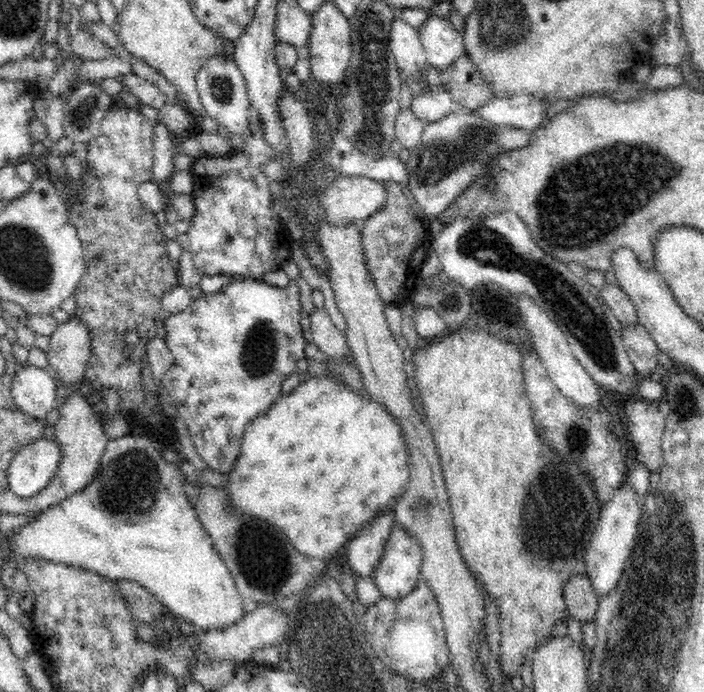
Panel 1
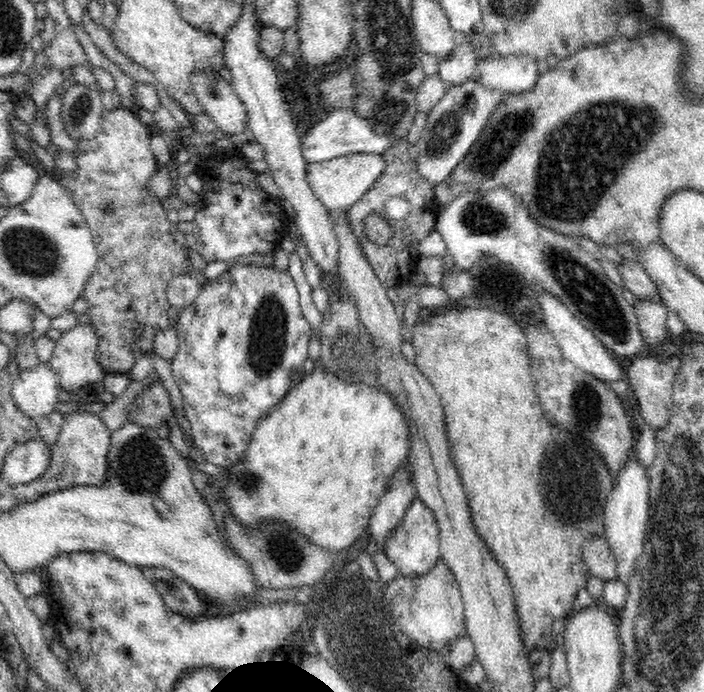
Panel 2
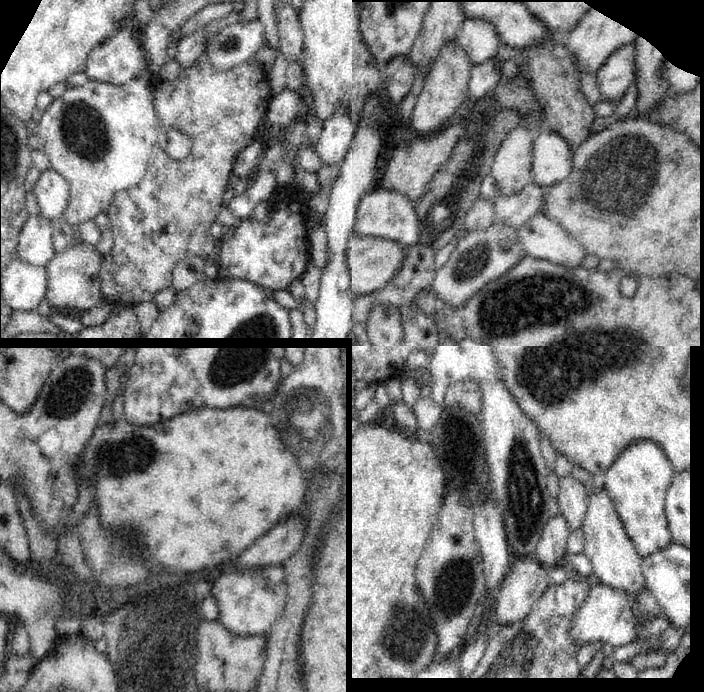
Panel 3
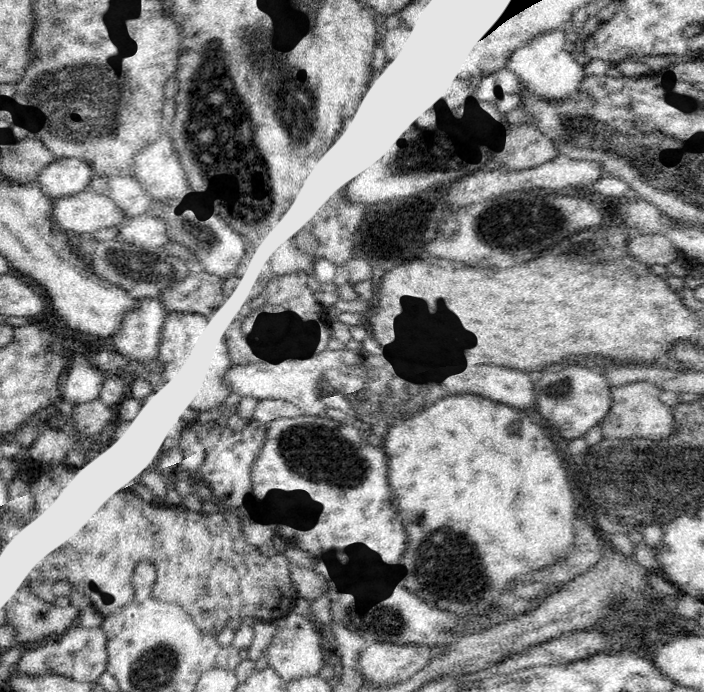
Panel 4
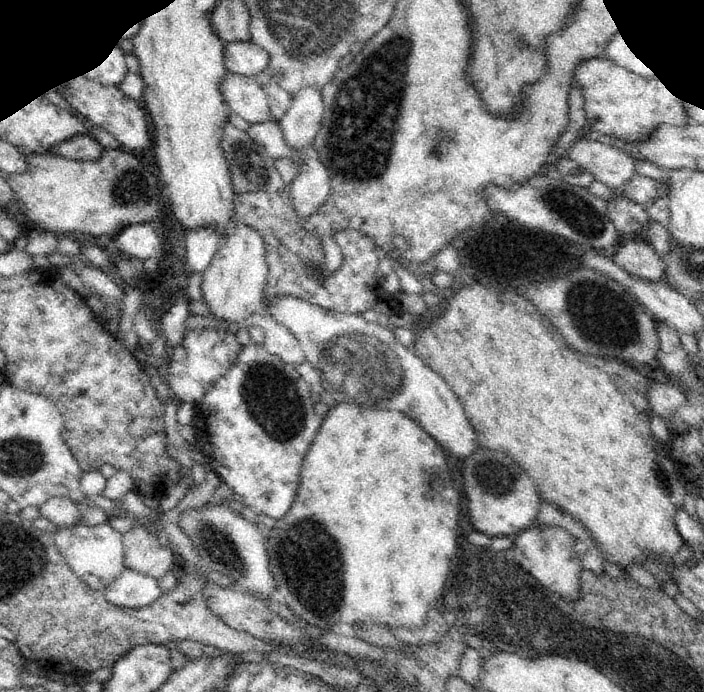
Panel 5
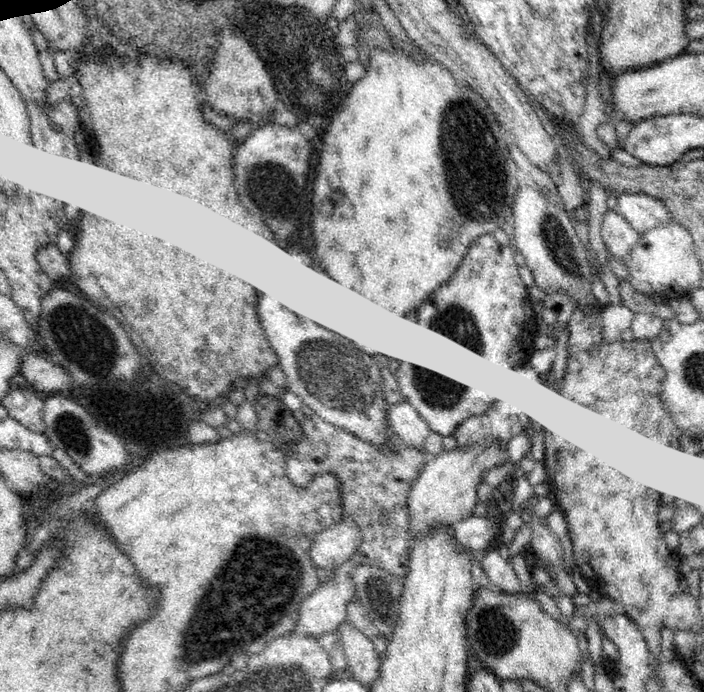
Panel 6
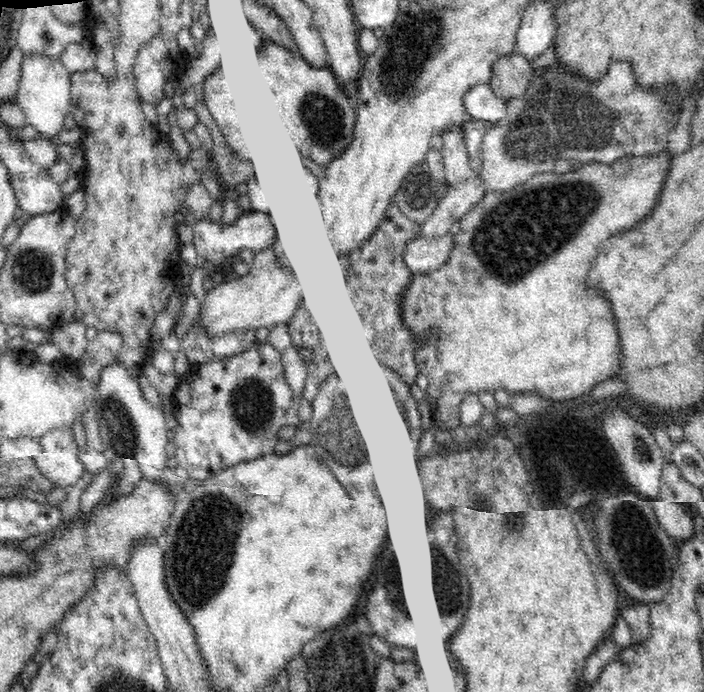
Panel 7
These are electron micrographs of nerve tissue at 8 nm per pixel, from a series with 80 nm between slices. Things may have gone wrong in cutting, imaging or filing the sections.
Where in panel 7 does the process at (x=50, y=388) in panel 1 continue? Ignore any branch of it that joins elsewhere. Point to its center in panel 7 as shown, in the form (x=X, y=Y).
(x=57, y=460)

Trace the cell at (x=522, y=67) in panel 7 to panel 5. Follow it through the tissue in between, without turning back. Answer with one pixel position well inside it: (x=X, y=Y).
(x=230, y=17)

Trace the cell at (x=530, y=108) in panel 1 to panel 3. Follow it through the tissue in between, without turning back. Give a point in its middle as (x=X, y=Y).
(x=541, y=237)

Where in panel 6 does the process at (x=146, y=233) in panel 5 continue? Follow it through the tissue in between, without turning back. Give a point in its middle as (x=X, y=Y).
(x=501, y=576)

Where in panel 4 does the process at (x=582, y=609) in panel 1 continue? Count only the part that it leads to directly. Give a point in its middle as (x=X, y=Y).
(x=654, y=249)

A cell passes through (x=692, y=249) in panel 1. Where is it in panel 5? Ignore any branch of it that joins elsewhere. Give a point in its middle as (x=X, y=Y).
(x=619, y=101)

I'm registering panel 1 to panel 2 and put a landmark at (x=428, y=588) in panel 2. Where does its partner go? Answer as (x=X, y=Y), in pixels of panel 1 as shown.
(x=406, y=611)

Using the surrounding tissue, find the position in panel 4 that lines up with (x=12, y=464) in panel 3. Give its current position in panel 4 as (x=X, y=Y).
(x=474, y=659)

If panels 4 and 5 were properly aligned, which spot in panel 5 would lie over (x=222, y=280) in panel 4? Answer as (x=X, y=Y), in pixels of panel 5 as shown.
(x=300, y=208)

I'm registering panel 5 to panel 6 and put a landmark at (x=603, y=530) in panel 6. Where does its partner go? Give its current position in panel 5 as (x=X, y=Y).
(x=53, y=322)

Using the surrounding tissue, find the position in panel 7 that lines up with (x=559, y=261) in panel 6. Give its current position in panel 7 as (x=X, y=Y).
(x=130, y=436)

